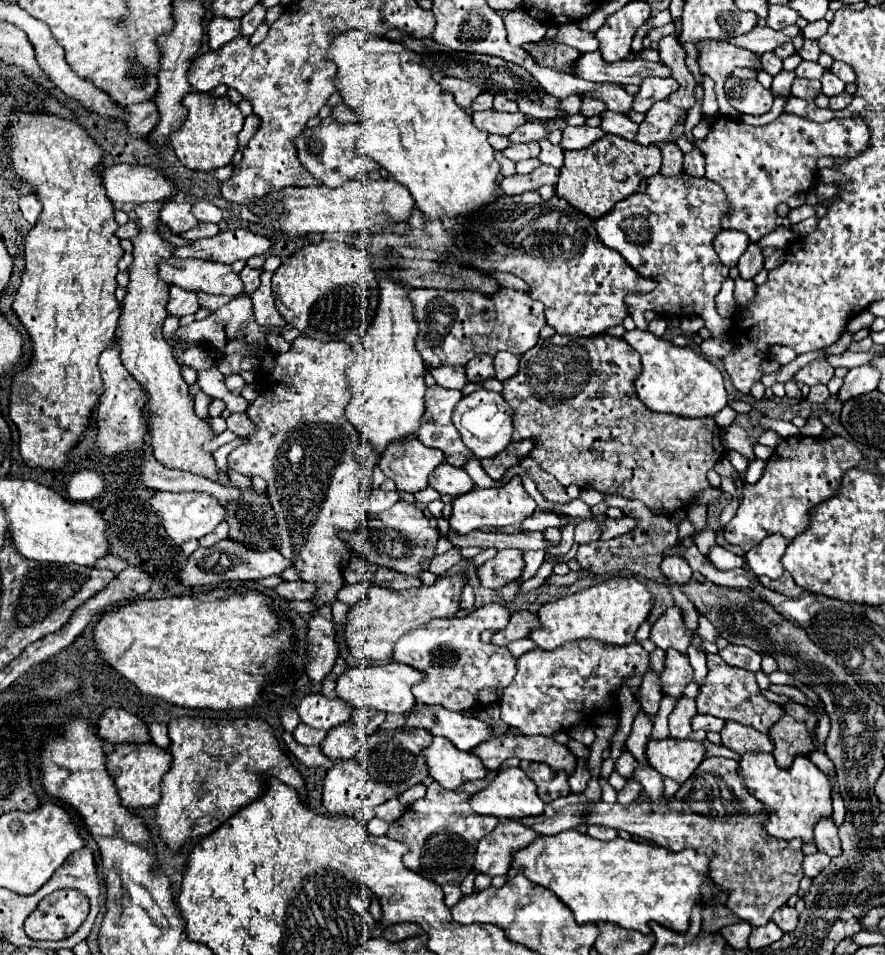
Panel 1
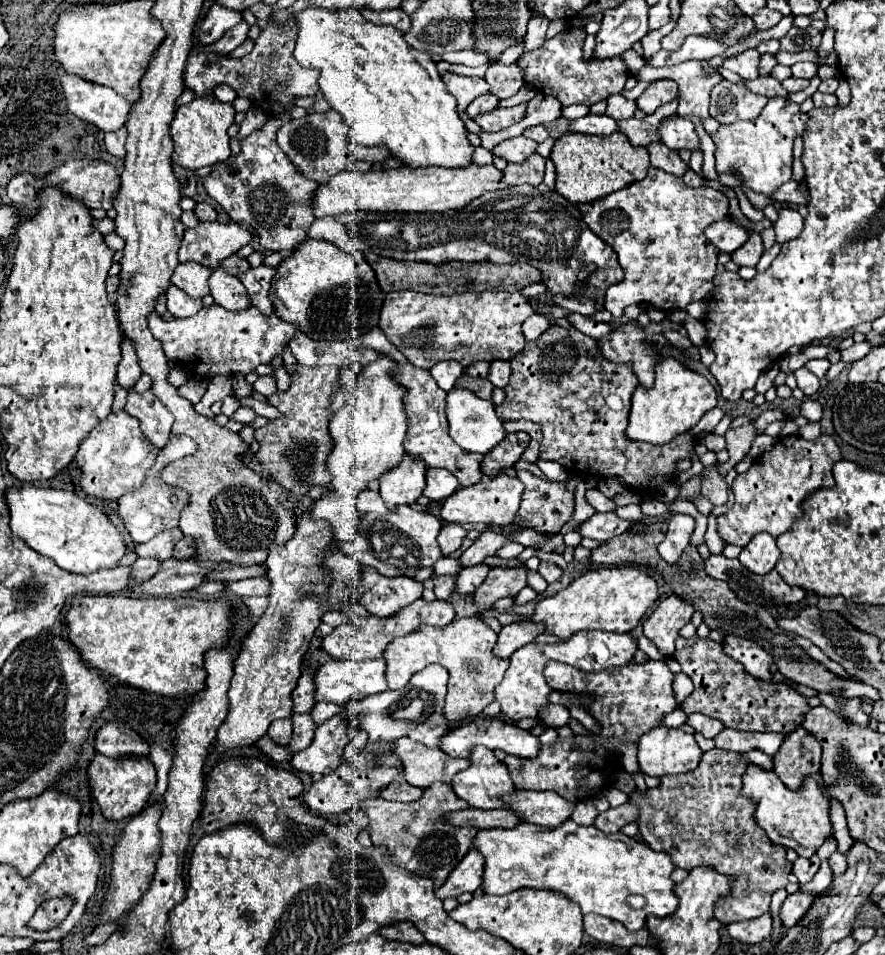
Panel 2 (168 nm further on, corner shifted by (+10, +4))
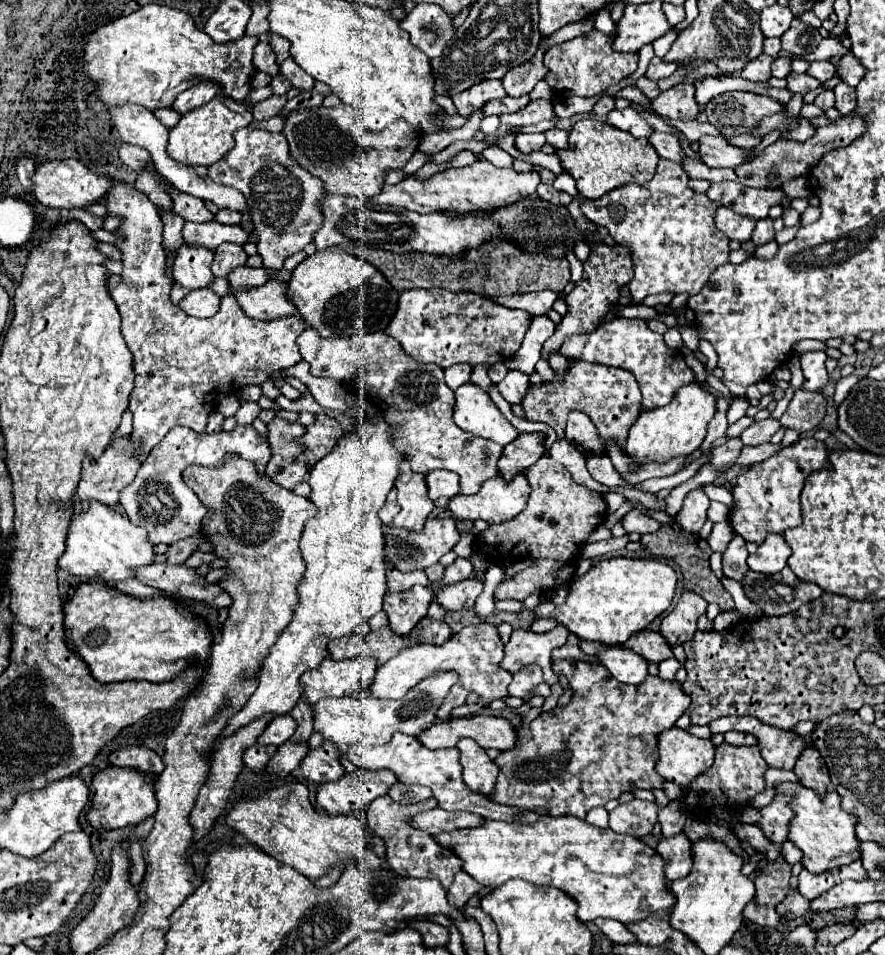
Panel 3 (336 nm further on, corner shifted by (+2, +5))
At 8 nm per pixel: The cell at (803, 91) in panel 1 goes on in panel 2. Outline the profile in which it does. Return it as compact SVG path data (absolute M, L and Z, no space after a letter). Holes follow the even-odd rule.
M790 76L790 78L786 78L786 80L782 82L782 86L784 86L788 92L800 92L800 90L808 88L808 86L810 86L810 82L808 82L808 80L800 80L800 78Z

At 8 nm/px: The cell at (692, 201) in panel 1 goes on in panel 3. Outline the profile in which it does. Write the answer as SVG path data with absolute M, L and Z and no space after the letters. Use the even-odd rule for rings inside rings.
M660 159L654 179L644 185L624 185L598 199L586 199L578 195L578 201L580 201L582 213L592 223L606 227L616 243L632 251L632 259L634 259L634 279L630 281L630 297L632 297L630 303L632 305L640 305L646 295L666 293L666 291L674 295L678 293L694 295L706 285L714 269L728 261L728 239L722 231L714 227L714 219L712 219L720 203L710 201L704 193L692 191L688 187L686 171L674 161Z

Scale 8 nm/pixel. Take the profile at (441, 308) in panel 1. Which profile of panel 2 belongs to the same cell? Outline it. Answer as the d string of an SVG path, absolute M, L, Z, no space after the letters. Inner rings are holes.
M390 292L380 310L380 330L418 368L432 368L440 360L456 360L464 368L476 360L512 360L526 340L522 324L534 310L518 292L464 292L452 296Z

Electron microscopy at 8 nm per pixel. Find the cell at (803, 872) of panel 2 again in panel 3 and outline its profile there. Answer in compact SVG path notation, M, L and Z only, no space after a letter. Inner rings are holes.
M802 869L802 873L798 875L798 891L808 901L814 901L816 897L820 897L824 891L832 889L834 885L836 885L834 877L828 871L826 871L826 875L810 875L810 871Z

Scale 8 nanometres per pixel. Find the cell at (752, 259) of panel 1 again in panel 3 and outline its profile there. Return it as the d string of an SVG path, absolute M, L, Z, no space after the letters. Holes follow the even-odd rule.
M766 217L766 219L758 219L756 221L756 227L754 227L754 233L752 233L752 241L754 245L764 245L768 241L774 239L774 227L772 227L772 219Z

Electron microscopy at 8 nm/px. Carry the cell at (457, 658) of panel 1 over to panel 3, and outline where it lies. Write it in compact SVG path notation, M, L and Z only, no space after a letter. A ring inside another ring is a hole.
M478 623L468 625L452 639L448 639L442 647L432 647L420 643L418 647L406 647L406 651L400 651L394 659L386 661L376 669L376 675L368 687L360 687L356 697L376 697L376 699L402 699L410 689L414 689L422 679L442 673L442 671L456 671L458 681L446 695L444 703L438 707L438 719L446 721L450 711L458 705L466 705L466 697L470 693L480 695L480 705L486 705L494 699L508 697L508 685L512 681L512 675L508 671L500 669L500 661L504 657L504 645L498 637L498 629L490 623Z

